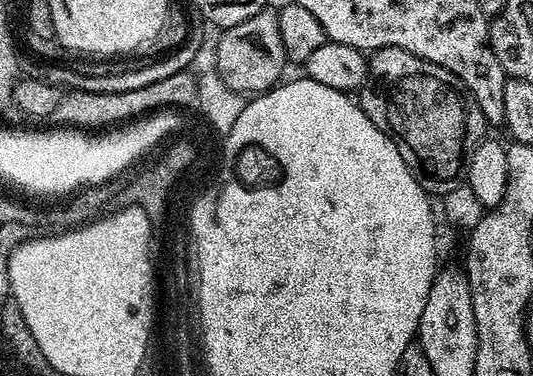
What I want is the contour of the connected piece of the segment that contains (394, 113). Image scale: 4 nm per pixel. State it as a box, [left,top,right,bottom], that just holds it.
[357,46,489,196]

